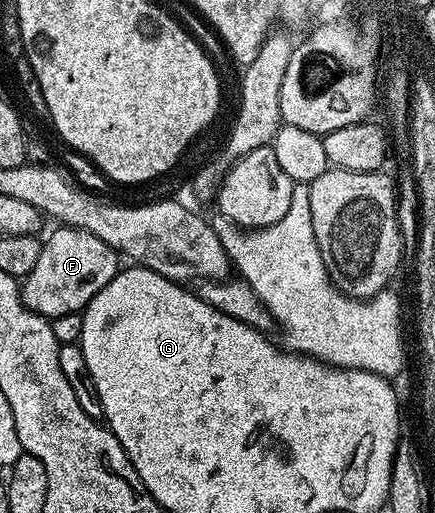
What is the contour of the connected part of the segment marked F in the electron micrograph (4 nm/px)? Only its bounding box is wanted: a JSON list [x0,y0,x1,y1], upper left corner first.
[21,226,119,318]

